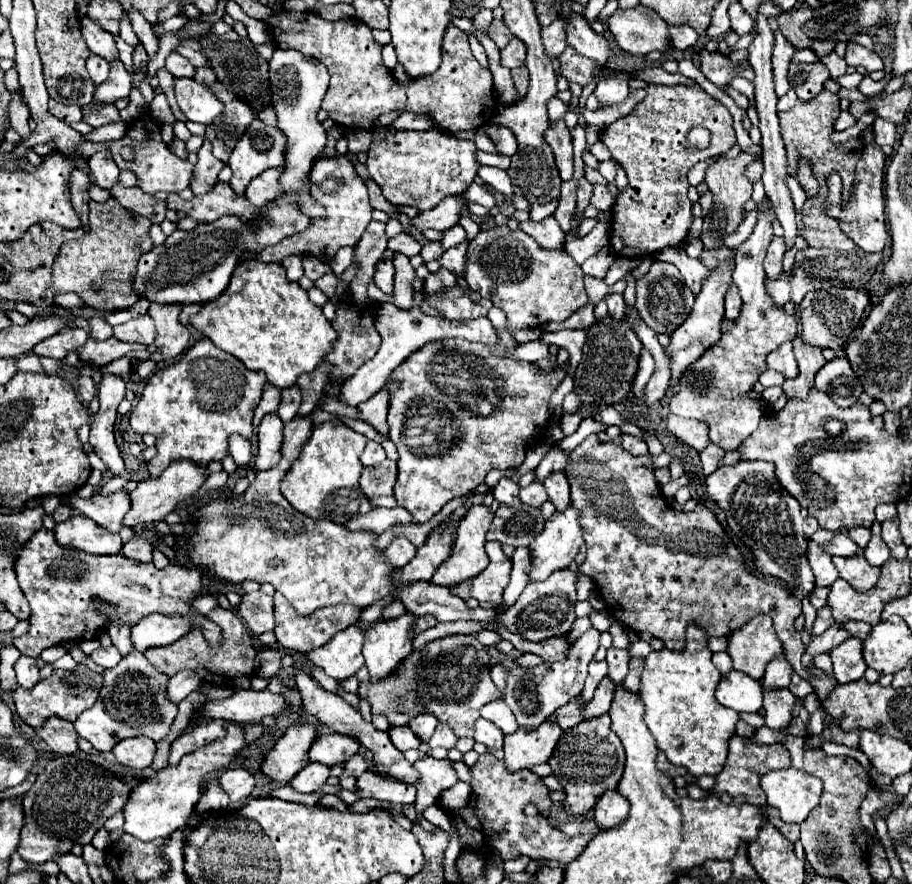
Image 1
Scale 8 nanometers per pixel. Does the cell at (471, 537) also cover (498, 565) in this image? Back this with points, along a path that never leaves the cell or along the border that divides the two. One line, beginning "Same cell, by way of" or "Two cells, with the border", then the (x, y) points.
Two cells, with the border (451, 589), (457, 584), (462, 584), (464, 581), (478, 576), (487, 568), (489, 557), (487, 556), (485, 546), (488, 541)

